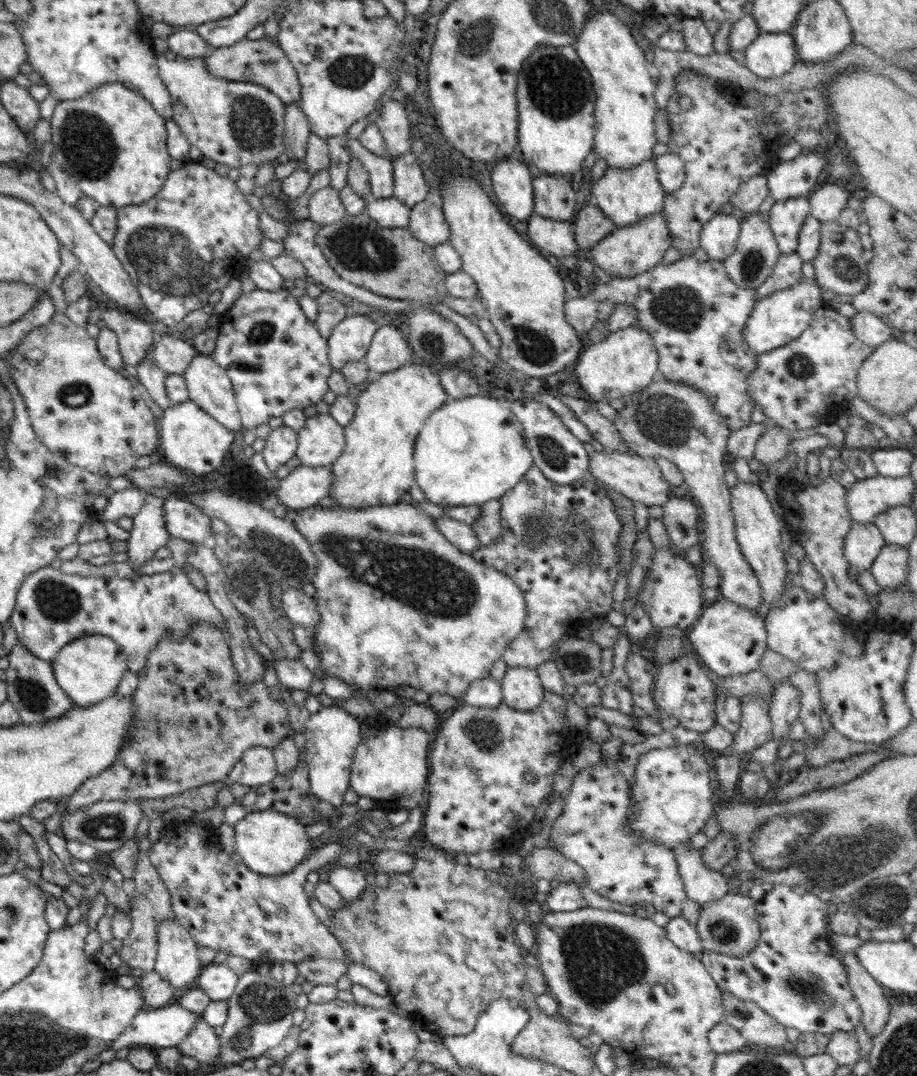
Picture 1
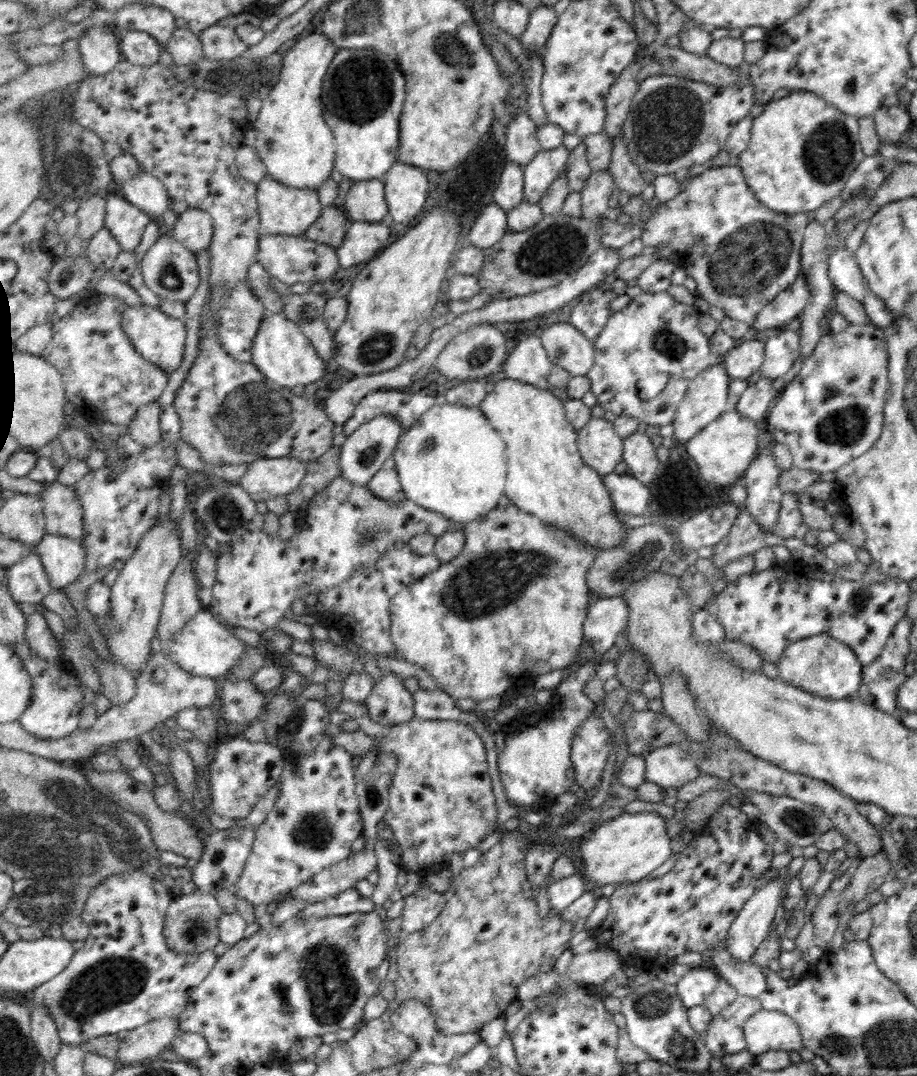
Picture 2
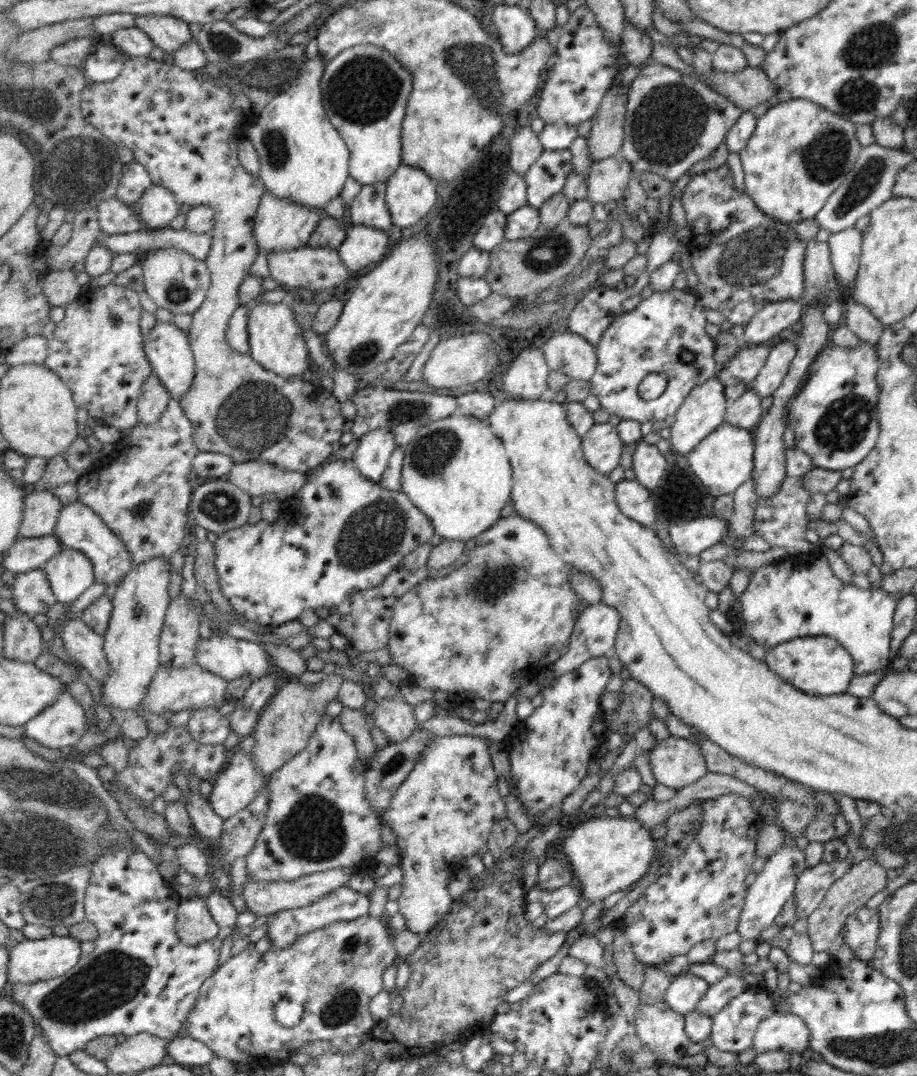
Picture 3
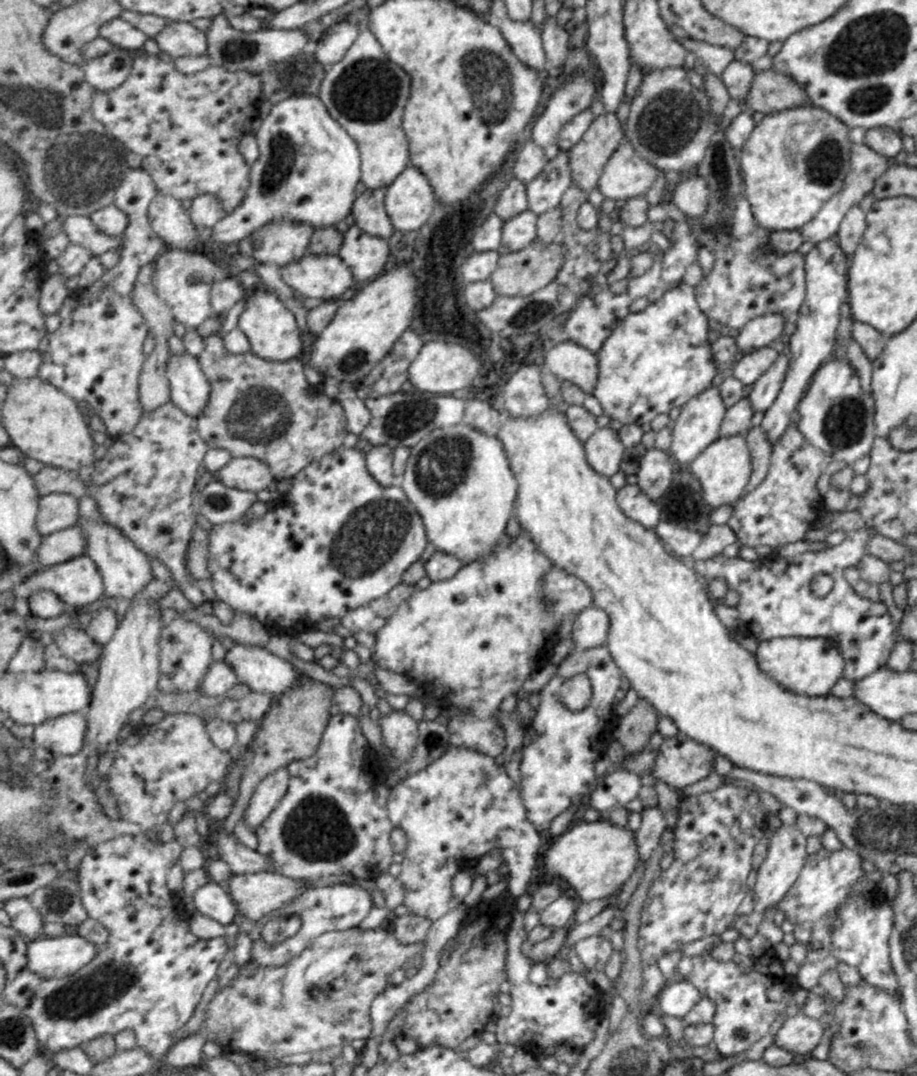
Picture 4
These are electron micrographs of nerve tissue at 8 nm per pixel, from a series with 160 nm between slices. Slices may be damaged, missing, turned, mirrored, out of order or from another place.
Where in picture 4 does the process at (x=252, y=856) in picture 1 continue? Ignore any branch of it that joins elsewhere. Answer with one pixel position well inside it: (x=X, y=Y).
(x=596, y=858)

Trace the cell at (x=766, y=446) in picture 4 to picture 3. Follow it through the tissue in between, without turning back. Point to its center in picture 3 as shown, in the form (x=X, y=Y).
(x=741, y=525)

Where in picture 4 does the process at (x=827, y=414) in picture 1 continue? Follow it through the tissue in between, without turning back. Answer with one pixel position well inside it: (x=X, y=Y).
(x=95, y=357)

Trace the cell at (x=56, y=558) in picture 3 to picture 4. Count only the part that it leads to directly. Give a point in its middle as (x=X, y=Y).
(x=77, y=582)

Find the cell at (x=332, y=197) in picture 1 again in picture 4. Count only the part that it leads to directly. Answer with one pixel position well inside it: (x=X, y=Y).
(x=625, y=176)

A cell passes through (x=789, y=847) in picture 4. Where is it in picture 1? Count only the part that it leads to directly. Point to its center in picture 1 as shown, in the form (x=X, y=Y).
(x=177, y=962)

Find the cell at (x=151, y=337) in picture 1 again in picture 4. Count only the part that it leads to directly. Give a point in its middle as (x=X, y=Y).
(x=765, y=389)

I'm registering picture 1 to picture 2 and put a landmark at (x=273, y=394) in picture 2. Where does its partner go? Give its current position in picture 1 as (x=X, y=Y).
(x=643, y=394)

